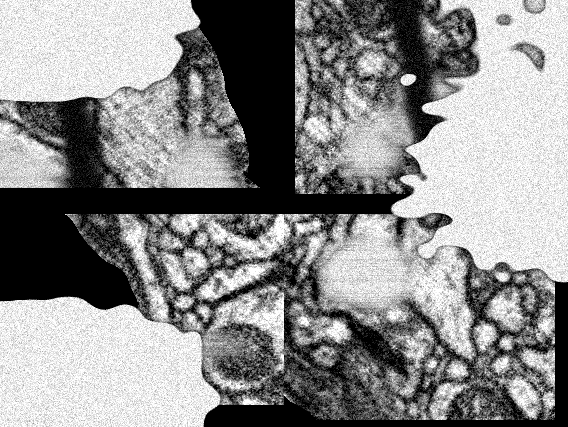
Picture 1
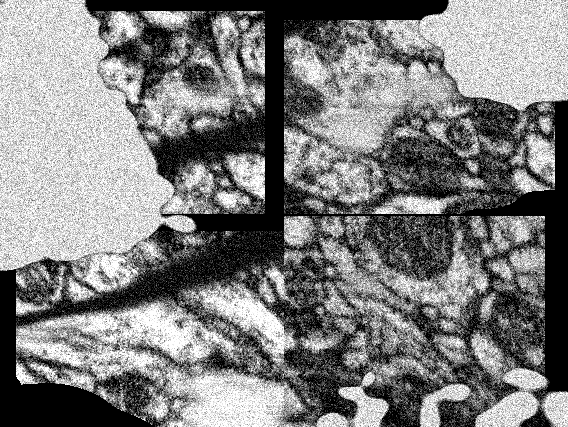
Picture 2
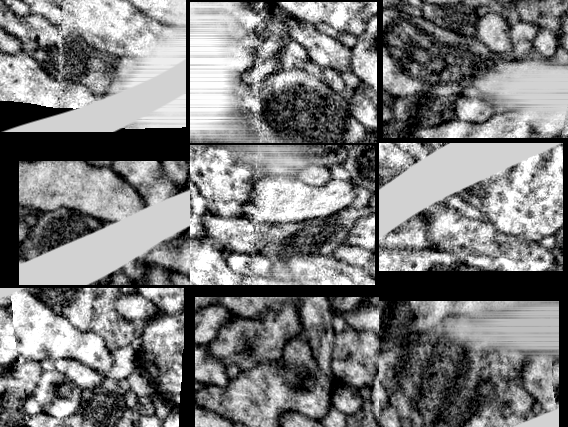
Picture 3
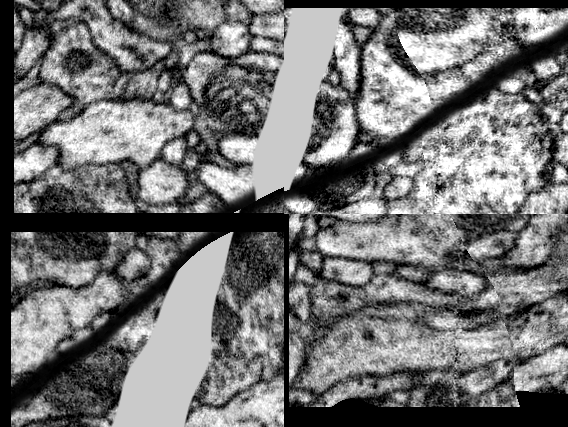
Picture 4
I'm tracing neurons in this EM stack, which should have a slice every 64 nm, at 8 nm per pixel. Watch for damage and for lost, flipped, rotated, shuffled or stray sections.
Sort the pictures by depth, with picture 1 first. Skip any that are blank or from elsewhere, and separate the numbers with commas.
1, 4, 2, 3

